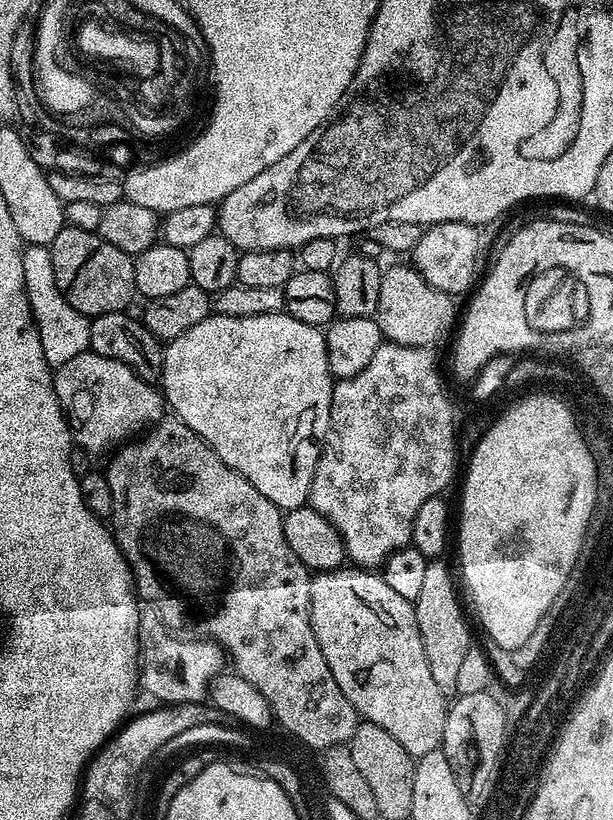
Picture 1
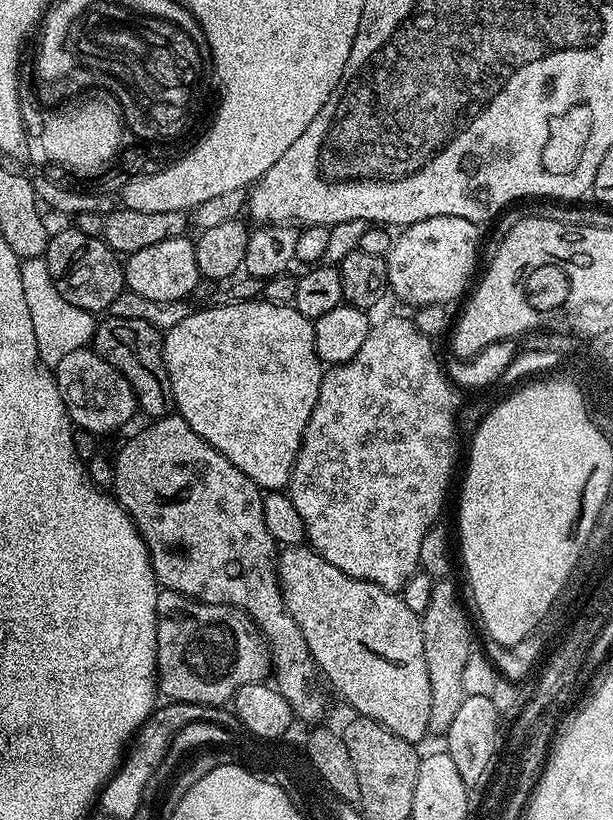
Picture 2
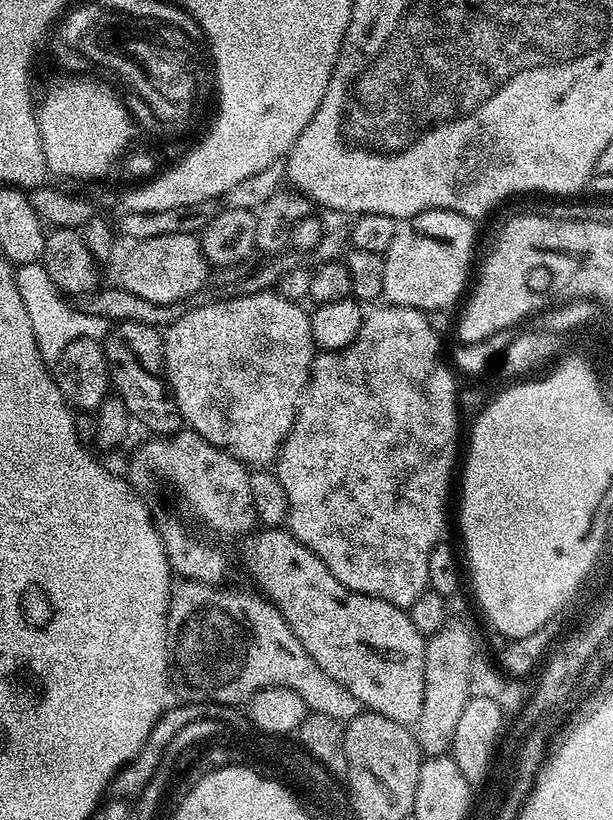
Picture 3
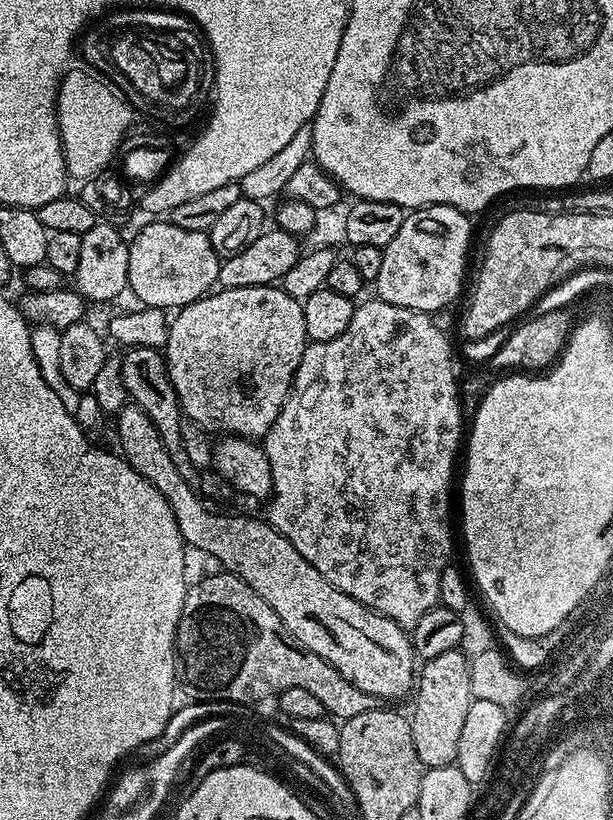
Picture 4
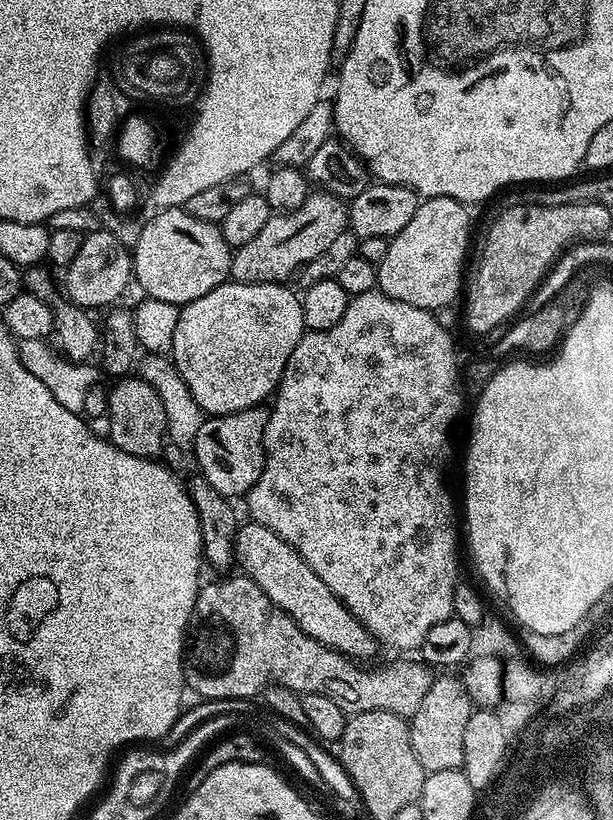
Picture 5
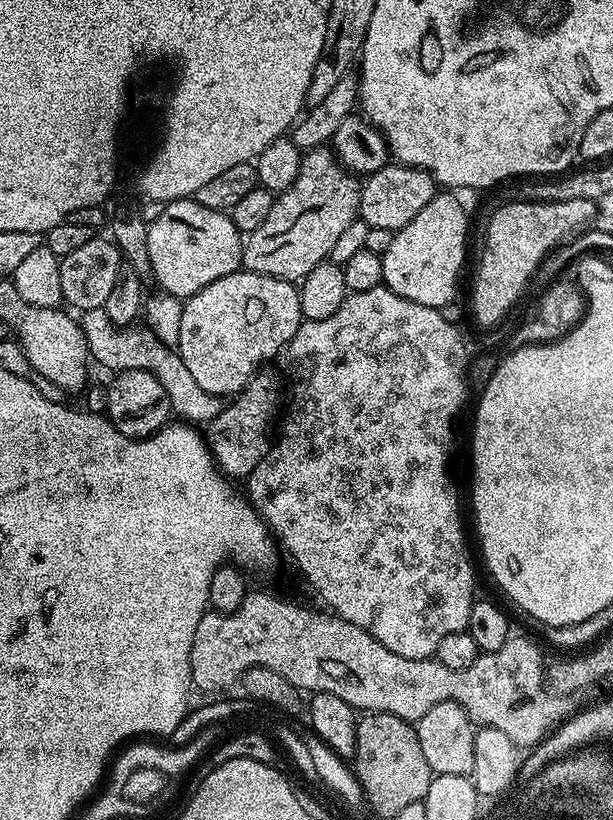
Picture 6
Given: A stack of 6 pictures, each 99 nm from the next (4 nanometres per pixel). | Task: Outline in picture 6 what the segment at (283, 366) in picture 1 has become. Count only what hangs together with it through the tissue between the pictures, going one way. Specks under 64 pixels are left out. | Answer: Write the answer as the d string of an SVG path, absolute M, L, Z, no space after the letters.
M241 270L210 282L183 301L177 349L206 394L232 398L267 360L287 349L300 323L300 290L293 281Z

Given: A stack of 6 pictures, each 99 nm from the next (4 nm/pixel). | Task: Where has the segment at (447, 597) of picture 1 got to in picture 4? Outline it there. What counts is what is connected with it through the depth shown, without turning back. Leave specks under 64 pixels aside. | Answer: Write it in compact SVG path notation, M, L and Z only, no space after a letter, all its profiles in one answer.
M457 650L423 661L414 688L415 696L416 705L410 711L410 719L414 750L418 750L420 763L425 769L453 767L458 754L458 737L466 722L466 710L470 710L473 701L469 657Z

